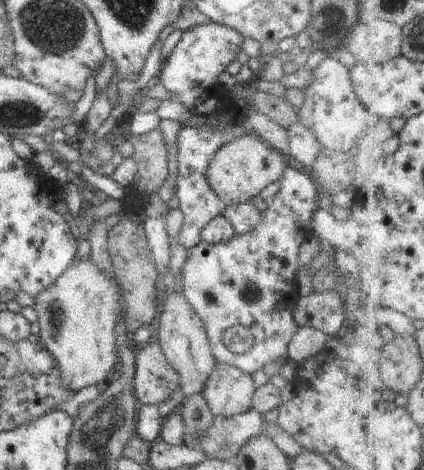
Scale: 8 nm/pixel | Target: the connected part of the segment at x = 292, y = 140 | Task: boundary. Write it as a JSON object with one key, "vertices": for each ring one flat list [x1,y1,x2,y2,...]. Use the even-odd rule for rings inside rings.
{"vertices":[[300,122,288,126,285,132,289,143,287,159,294,159,308,169,322,149,320,144,315,140,312,132]]}

